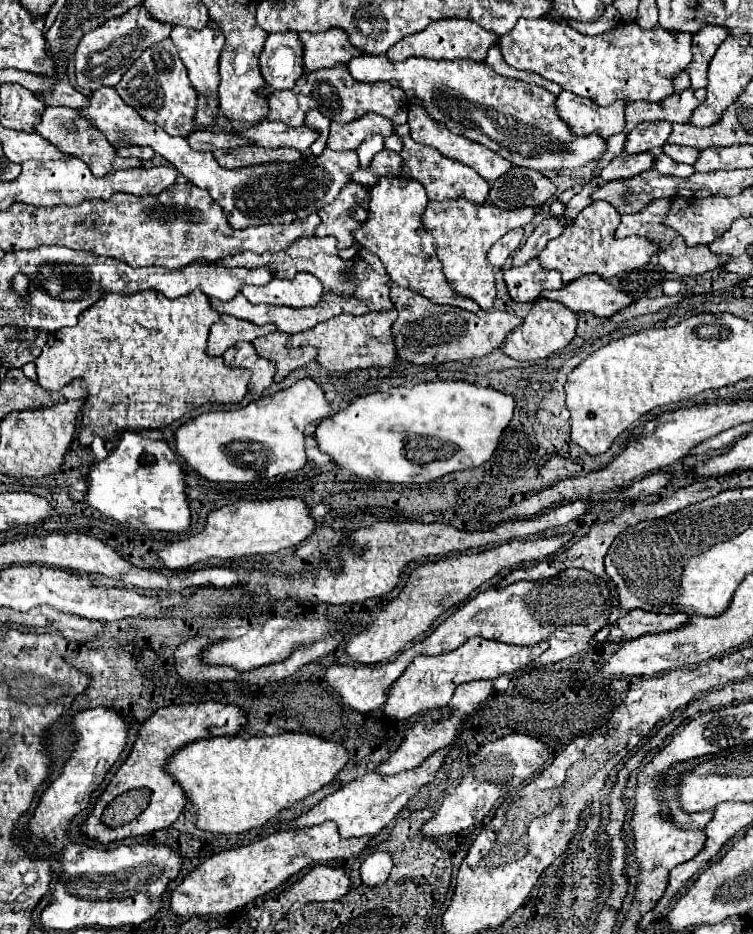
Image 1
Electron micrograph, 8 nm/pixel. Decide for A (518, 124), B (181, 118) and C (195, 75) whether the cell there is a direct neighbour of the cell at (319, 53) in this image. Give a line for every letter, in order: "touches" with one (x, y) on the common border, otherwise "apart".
A: touches (353, 58)
B: apart
C: apart

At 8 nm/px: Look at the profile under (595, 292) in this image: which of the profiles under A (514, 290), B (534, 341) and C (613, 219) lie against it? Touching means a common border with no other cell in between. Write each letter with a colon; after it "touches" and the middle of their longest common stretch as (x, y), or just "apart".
A: touches (550, 289)
B: touches (559, 302)
C: touches (588, 274)

